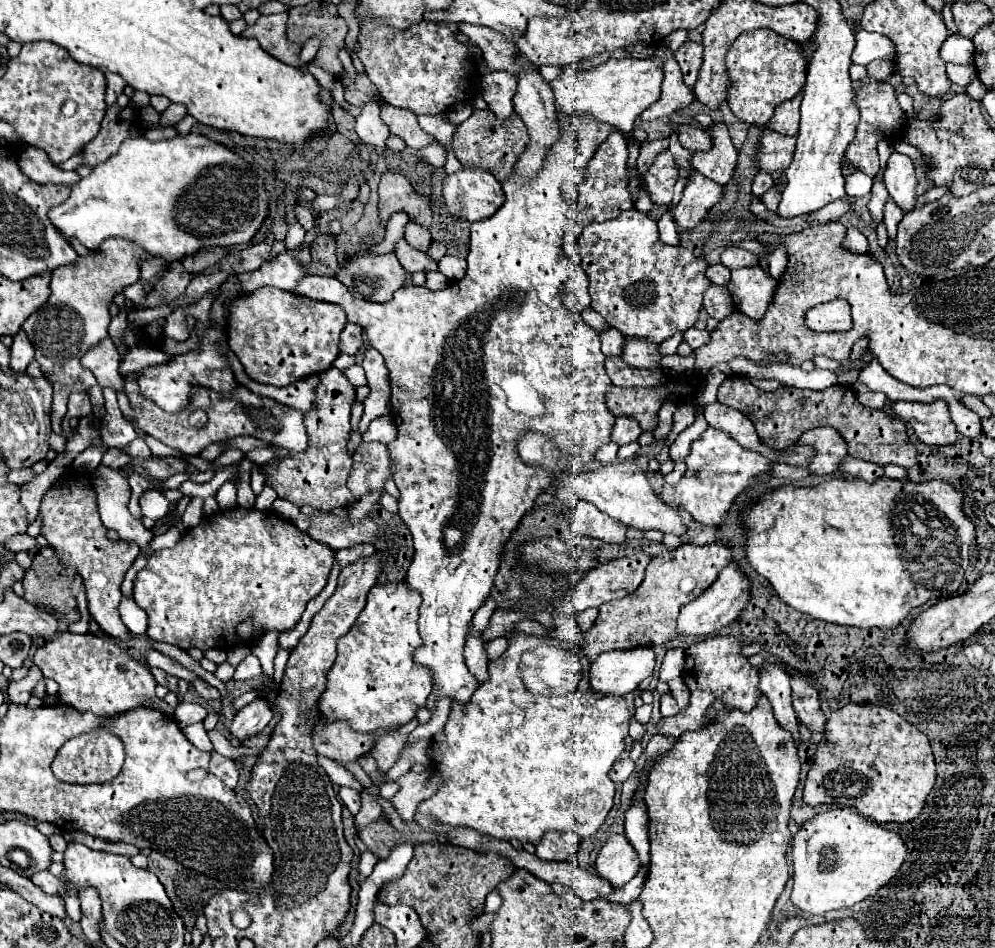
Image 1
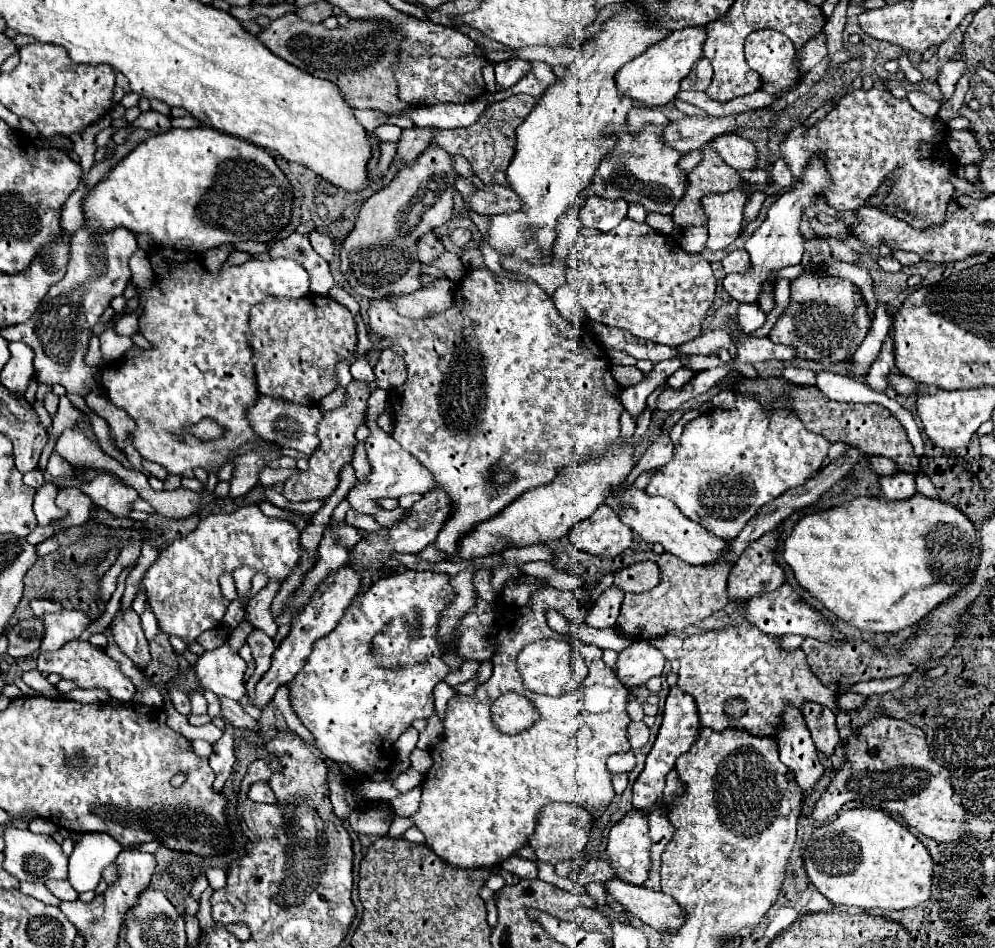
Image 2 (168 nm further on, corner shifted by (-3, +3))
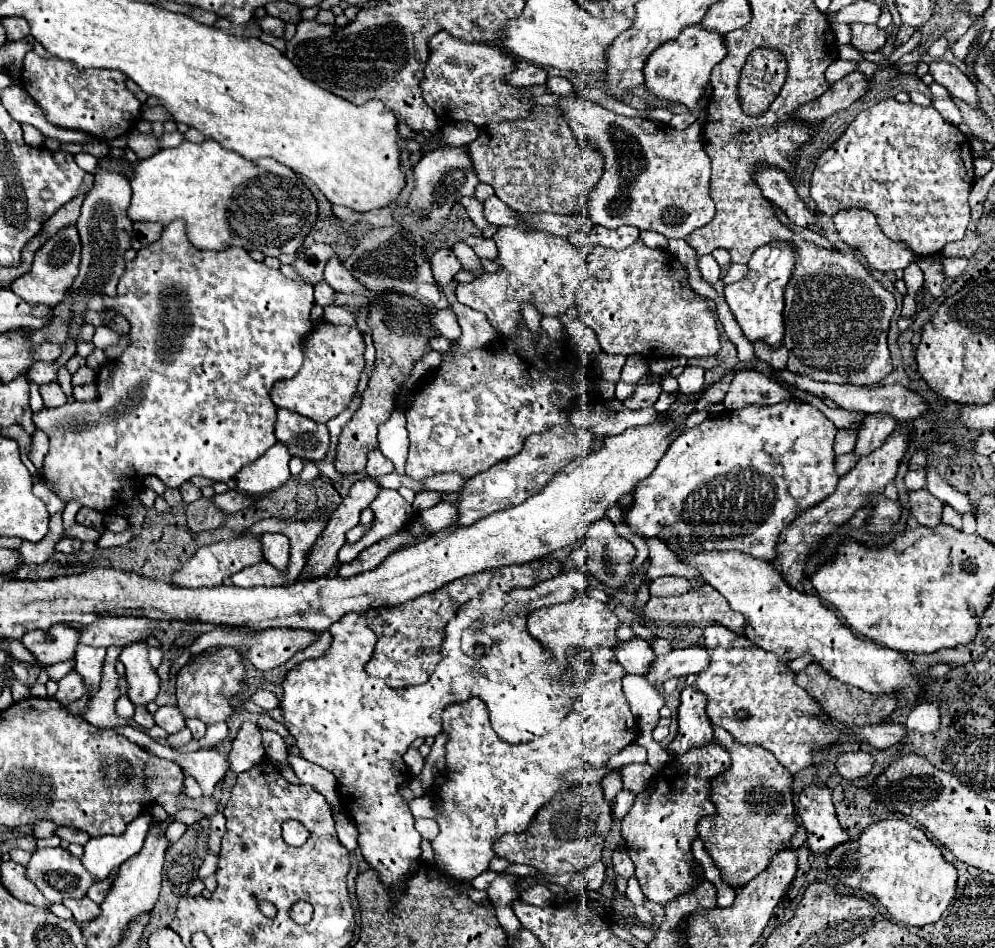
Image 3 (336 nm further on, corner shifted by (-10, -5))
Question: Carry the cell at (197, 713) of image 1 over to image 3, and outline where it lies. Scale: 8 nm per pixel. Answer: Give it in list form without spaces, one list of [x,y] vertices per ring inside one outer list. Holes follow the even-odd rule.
[[[232,647],[208,649],[202,657],[196,657],[178,671],[176,697],[180,713],[186,719],[196,717],[206,725],[228,719],[232,715],[232,699],[242,691],[242,679],[244,679],[244,665],[240,661],[240,655]]]

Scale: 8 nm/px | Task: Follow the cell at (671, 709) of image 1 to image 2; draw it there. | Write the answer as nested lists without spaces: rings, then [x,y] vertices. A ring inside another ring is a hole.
[[[671,687],[667,703],[665,703],[665,713],[663,713],[663,723],[659,729],[659,735],[655,739],[655,745],[651,753],[647,755],[645,769],[641,771],[639,779],[633,785],[633,805],[637,809],[657,809],[657,801],[663,797],[663,787],[665,787],[665,775],[675,767],[675,761],[691,749],[693,741],[697,741],[697,735],[701,733],[701,723],[699,723],[699,713],[693,697],[689,697],[685,691],[679,687]]]

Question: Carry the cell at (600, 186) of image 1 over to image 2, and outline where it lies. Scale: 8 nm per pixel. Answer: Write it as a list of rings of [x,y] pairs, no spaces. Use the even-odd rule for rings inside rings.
[[[589,197],[585,201],[585,207],[579,209],[579,219],[583,227],[591,227],[601,233],[607,233],[627,217],[627,207],[629,205],[623,199],[607,201],[599,197]]]

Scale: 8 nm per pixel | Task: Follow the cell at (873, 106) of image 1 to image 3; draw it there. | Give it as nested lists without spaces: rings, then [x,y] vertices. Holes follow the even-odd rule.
[[[884,99],[874,107],[860,111],[842,137],[818,157],[810,179],[810,195],[826,215],[836,215],[852,207],[866,209],[876,217],[886,237],[906,241],[918,255],[934,255],[946,243],[958,241],[966,233],[970,223],[968,193],[974,183],[972,161],[968,137],[962,135],[958,127],[946,123],[934,107]]]

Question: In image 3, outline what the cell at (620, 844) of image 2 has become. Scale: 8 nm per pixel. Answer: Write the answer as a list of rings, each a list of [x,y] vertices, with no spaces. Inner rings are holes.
[[[712,739],[704,749],[692,749],[692,753],[686,753],[684,757],[676,757],[676,761],[670,761],[652,781],[652,785],[636,795],[636,801],[628,815],[622,819],[622,839],[626,843],[628,855],[632,863],[636,865],[636,879],[642,887],[642,893],[648,901],[654,903],[668,903],[672,897],[692,889],[694,885],[694,875],[692,875],[692,865],[694,857],[690,853],[692,841],[698,837],[696,833],[696,823],[704,817],[714,813],[714,805],[710,801],[710,777],[720,775],[724,769],[730,765],[730,755]]]

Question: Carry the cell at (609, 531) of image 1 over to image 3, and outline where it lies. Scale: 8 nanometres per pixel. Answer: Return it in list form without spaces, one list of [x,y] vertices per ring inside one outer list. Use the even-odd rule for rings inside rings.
[[[604,517],[594,521],[584,535],[584,547],[588,551],[588,571],[602,583],[610,587],[622,587],[632,575],[632,567],[628,565],[636,549],[634,545],[616,533],[616,525]]]

